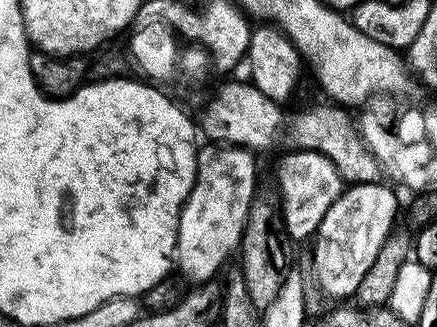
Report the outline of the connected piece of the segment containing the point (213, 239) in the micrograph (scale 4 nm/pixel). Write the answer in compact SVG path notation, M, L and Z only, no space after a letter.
M205 143L203 147L199 149L196 153L196 181L194 186L190 190L190 194L186 198L184 203L184 209L180 212L180 225L178 226L178 234L176 235L176 254L174 257L175 267L180 268L180 272L188 280L193 280L191 283L193 285L199 286L205 282L211 281L212 276L224 263L228 260L228 255L235 253L240 247L240 240L244 237L244 225L248 223L248 211L252 209L254 201L257 199L256 196L256 160L255 155L249 149L244 147L235 147L232 144L222 144L222 143Z

